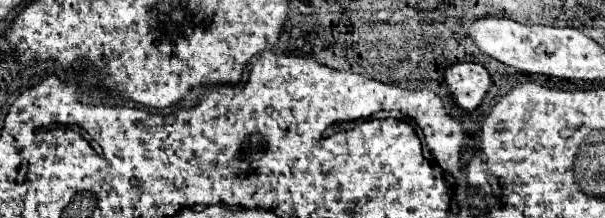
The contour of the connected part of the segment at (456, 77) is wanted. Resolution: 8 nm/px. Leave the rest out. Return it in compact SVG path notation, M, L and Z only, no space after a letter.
M474 62L450 66L444 78L448 88L452 88L456 104L464 110L474 110L482 102L492 84L492 76L488 74L488 70L482 64Z

